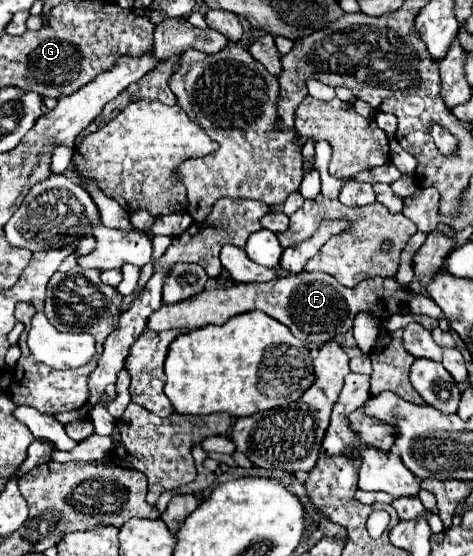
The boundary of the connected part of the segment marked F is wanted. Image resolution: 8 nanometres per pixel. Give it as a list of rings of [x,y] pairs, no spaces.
[[[299,272],[275,278],[271,282],[253,282],[253,284],[233,284],[217,290],[203,290],[193,298],[183,302],[161,306],[147,322],[149,330],[169,330],[169,328],[203,328],[205,324],[225,324],[237,314],[251,310],[261,310],[277,322],[285,324],[293,336],[311,344],[325,344],[327,340],[345,334],[353,328],[353,320],[359,312],[365,312],[365,306],[375,306],[379,302],[391,300],[403,286],[395,278],[365,278],[357,286],[347,288],[339,284],[333,276],[325,272]]]

